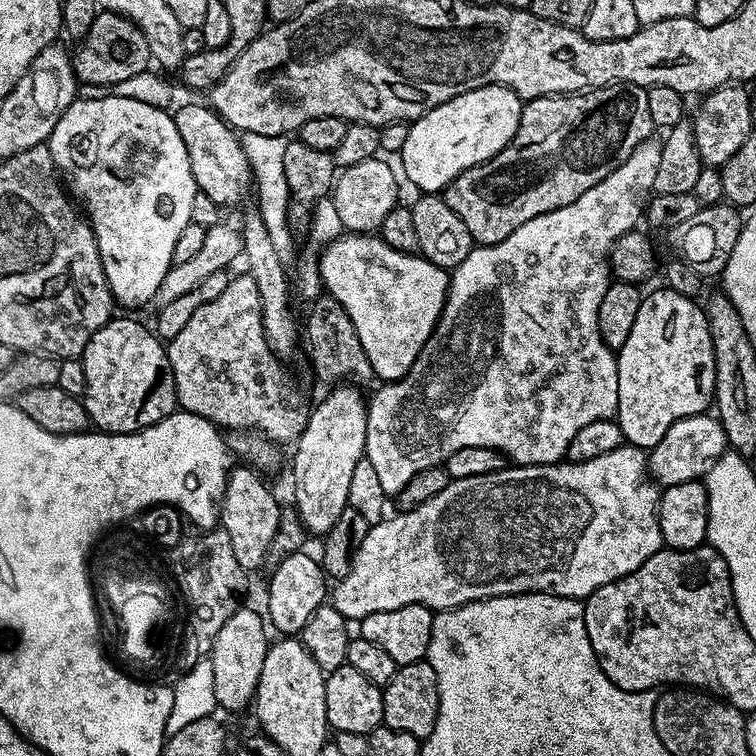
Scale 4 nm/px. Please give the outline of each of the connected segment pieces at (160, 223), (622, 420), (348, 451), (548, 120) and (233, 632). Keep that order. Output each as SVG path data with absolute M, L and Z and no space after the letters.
M96 95L100 96L73 100L66 114L58 118L58 126L54 126L46 143L71 195L82 208L84 203L83 211L96 231L96 241L113 301L117 305L125 304L128 308L140 308L143 304L151 305L155 301L162 280L173 265L172 255L174 246L178 246L178 237L192 223L190 210L194 194L198 191L196 179L190 170L186 142L182 142L181 125L172 121L171 111L158 106L146 106L146 102L137 102L134 98Z
M667 286L643 297L638 306L638 318L630 329L630 338L618 350L618 410L614 417L625 441L631 447L650 450L662 442L662 434L682 418L698 416L709 411L716 395L716 359L708 313L690 296L683 296Z
M345 382L325 392L328 393L324 401L309 411L306 426L291 449L292 484L296 487L294 507L304 527L316 538L329 532L334 522L338 522L338 514L348 507L350 477L354 475L354 466L365 459L368 417L366 396L359 387Z
M610 84L606 88L589 88L587 92L562 96L543 96L527 101L521 107L520 125L512 141L501 152L494 154L494 158L490 158L478 166L470 166L466 170L462 170L462 174L458 174L458 178L454 178L454 182L450 182L442 193L446 206L450 206L450 210L454 210L454 214L458 214L458 218L462 218L462 222L466 222L466 230L470 230L472 239L477 245L500 244L506 238L510 238L510 234L514 234L514 230L518 230L518 226L526 226L526 222L530 222L530 218L538 218L542 214L550 214L550 210L570 206L570 202L582 198L582 194L586 194L586 190L590 190L590 186L598 186L598 182L602 182L602 178L606 178L606 174L610 174L619 164L626 162L626 158L630 158L630 154L634 154L637 146L649 139L654 132L650 122L647 97L647 91L638 87L637 84Z
M247 606L237 608L234 614L230 614L230 618L226 618L226 626L218 630L212 643L210 659L214 666L214 698L217 705L228 712L240 712L256 699L262 662L266 662L266 654L270 647L269 629L266 627L265 617L261 613L260 616Z

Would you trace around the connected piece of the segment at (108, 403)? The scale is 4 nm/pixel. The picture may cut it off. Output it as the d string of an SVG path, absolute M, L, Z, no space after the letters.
M113 318L90 338L84 355L86 370L86 395L84 405L88 411L89 421L101 432L141 432L143 428L162 422L171 412L177 411L176 383L174 370L170 366L168 349L165 341L156 335L151 327L139 324L136 320L119 320Z

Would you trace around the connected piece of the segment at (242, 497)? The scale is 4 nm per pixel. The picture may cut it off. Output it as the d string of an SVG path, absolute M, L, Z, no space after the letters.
M243 466L231 473L224 491L224 502L220 509L220 519L226 534L230 534L230 543L234 545L234 558L238 558L238 566L246 570L264 568L264 560L268 557L270 542L274 542L274 534L278 534L281 501L272 497L272 492L263 484L261 473L251 467Z

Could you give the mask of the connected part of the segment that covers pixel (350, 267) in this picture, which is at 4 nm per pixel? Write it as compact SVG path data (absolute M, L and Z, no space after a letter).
M345 234L321 252L324 253L318 259L318 267L323 291L342 302L342 310L350 314L350 322L354 322L354 330L358 330L358 339L362 342L362 350L366 350L366 358L370 358L373 373L381 376L379 379L384 382L402 379L410 366L414 366L422 346L426 346L434 326L440 321L448 293L449 273L419 254L399 252L386 246L376 234Z

